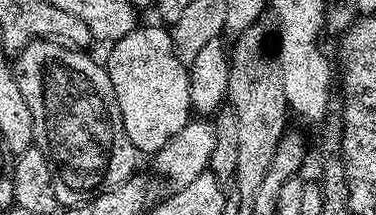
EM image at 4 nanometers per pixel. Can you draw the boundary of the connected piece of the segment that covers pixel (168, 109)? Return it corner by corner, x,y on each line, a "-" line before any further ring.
145,25
131,30
123,39
112,42
107,60
111,87
115,87
115,99
119,103
119,115
123,119
123,131
127,131
127,139
136,147
138,154
152,155
158,153
183,127
191,120
193,104
191,103
191,87
187,66
175,55
173,34
168,28
157,25

